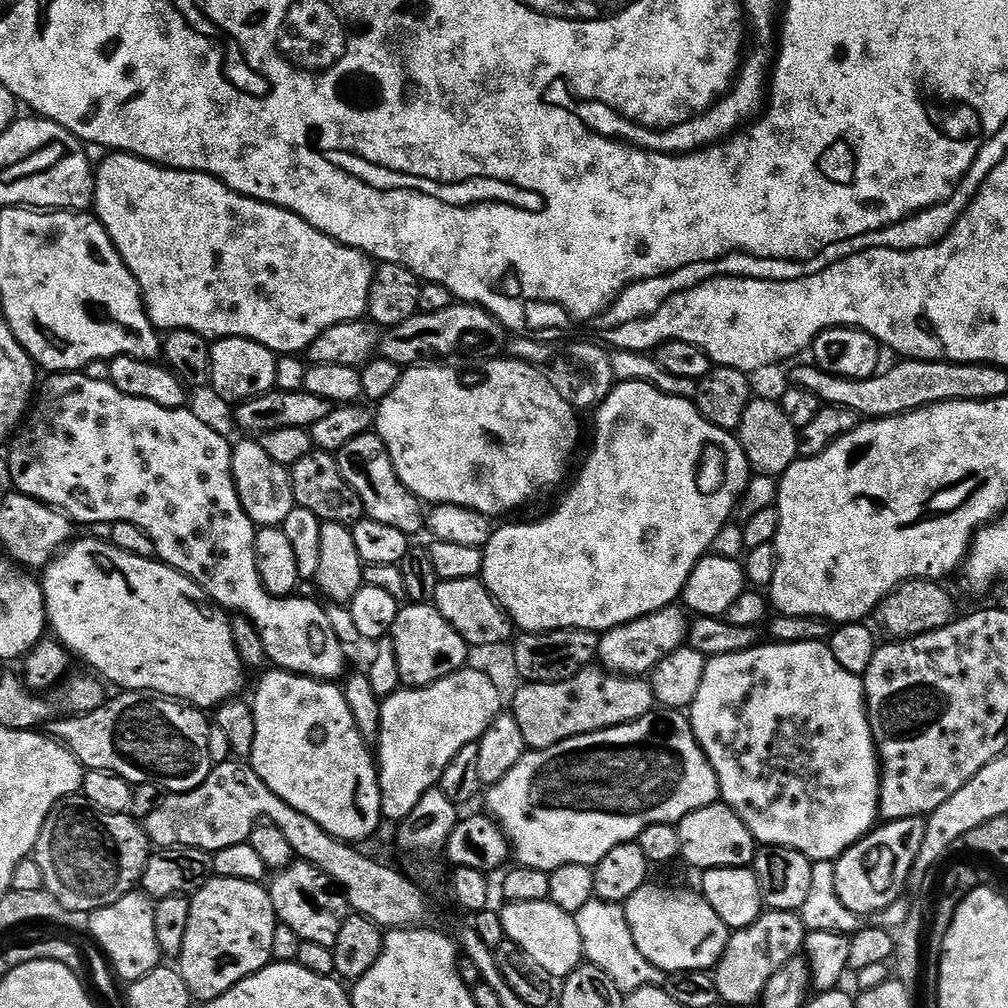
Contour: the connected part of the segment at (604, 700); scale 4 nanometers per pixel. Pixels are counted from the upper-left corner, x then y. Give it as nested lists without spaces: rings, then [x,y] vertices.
[[[599,666],[583,668],[578,674],[566,678],[562,682],[549,684],[530,684],[524,682],[510,701],[510,714],[522,729],[522,738],[529,749],[549,748],[558,746],[558,742],[566,742],[575,736],[601,732],[614,726],[622,726],[642,718],[647,712],[657,707],[652,693],[651,683],[639,676],[618,676],[614,672],[605,672]]]

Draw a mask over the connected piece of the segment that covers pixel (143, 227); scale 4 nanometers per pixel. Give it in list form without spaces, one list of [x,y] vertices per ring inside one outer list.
[[[113,151],[105,156],[108,157],[98,164],[94,172],[94,215],[107,230],[118,254],[132,271],[132,276],[140,287],[140,295],[144,297],[144,308],[157,329],[189,328],[209,338],[237,336],[243,340],[258,342],[277,354],[304,354],[323,332],[330,330],[330,326],[361,319],[367,313],[374,264],[358,249],[347,248],[345,244],[322,234],[314,226],[310,226],[310,222],[290,210],[263,204],[261,200],[251,200],[249,196],[230,190],[220,180],[215,180],[205,172],[181,172],[151,164],[141,156],[130,156],[126,152]]]

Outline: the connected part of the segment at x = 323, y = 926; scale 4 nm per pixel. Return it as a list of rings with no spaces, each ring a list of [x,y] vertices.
[[[296,860],[279,869],[271,880],[272,884],[267,885],[267,890],[277,921],[290,926],[290,930],[294,930],[294,934],[298,934],[305,945],[317,944],[324,950],[331,950],[334,942],[338,942],[338,930],[342,930],[342,922],[346,922],[350,915],[348,899],[344,893],[322,870],[307,864],[305,860]]]

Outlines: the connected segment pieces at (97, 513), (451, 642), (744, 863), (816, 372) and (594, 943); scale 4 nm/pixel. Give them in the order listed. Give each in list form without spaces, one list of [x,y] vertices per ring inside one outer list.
[[[83,371],[61,372],[49,375],[48,381],[39,385],[38,391],[34,396],[34,403],[23,421],[22,427],[11,437],[7,445],[6,459],[8,469],[12,475],[12,486],[15,491],[23,496],[29,496],[35,500],[41,500],[43,504],[48,504],[64,513],[69,520],[80,524],[105,524],[111,526],[118,522],[130,522],[138,526],[156,544],[156,555],[163,563],[170,565],[174,570],[191,576],[192,581],[208,596],[213,604],[227,610],[237,616],[250,618],[262,638],[265,657],[272,660],[277,669],[293,672],[299,676],[308,676],[312,680],[326,680],[336,682],[345,675],[344,672],[344,648],[342,637],[336,630],[336,626],[331,615],[324,613],[323,603],[315,604],[312,600],[303,600],[300,594],[293,596],[271,596],[262,586],[258,566],[254,558],[254,542],[256,541],[257,525],[253,524],[252,519],[246,514],[242,502],[238,498],[236,483],[232,477],[232,449],[233,445],[228,444],[228,440],[220,432],[215,432],[206,421],[194,413],[188,412],[187,407],[167,408],[158,406],[154,402],[146,402],[146,398],[134,398],[130,394],[122,394],[112,385],[111,379],[95,380],[92,376],[84,376]]]
[[[405,603],[400,609],[390,633],[394,654],[398,654],[398,674],[401,685],[425,688],[450,674],[460,671],[469,663],[470,645],[438,614],[435,603]]]
[[[717,802],[702,810],[694,810],[680,820],[678,827],[683,863],[692,868],[746,868],[755,861],[758,845],[754,834],[750,834],[746,822],[742,822],[738,813],[726,803]]]
[[[901,359],[892,369],[881,370],[875,376],[865,380],[851,380],[830,374],[816,367],[815,363],[800,364],[792,372],[791,383],[802,390],[810,390],[810,394],[818,394],[821,405],[829,408],[848,408],[861,418],[882,420],[885,416],[900,416],[904,412],[912,412],[916,408],[926,408],[929,404],[945,404],[951,400],[960,400],[960,364],[946,360],[914,360]]]
[[[594,898],[586,902],[586,906],[582,906],[582,910],[578,910],[574,915],[578,934],[582,934],[584,960],[598,966],[598,970],[602,970],[602,974],[606,974],[606,978],[610,978],[610,982],[614,982],[620,992],[627,994],[634,990],[663,985],[666,973],[648,962],[636,947],[624,904]]]

